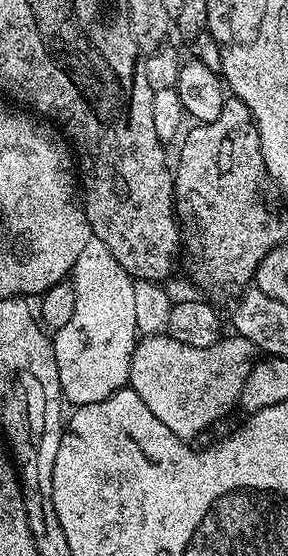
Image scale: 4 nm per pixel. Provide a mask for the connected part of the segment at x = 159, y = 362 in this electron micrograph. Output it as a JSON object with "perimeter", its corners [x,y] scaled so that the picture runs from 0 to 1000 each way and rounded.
{"perimeter":[[[583,604],[493,606],[455,640],[448,694],[524,734],[538,755],[566,755],[611,788],[670,791],[806,723],[858,683],[899,631],[872,612],[771,606],[719,626],[663,626]]]}

